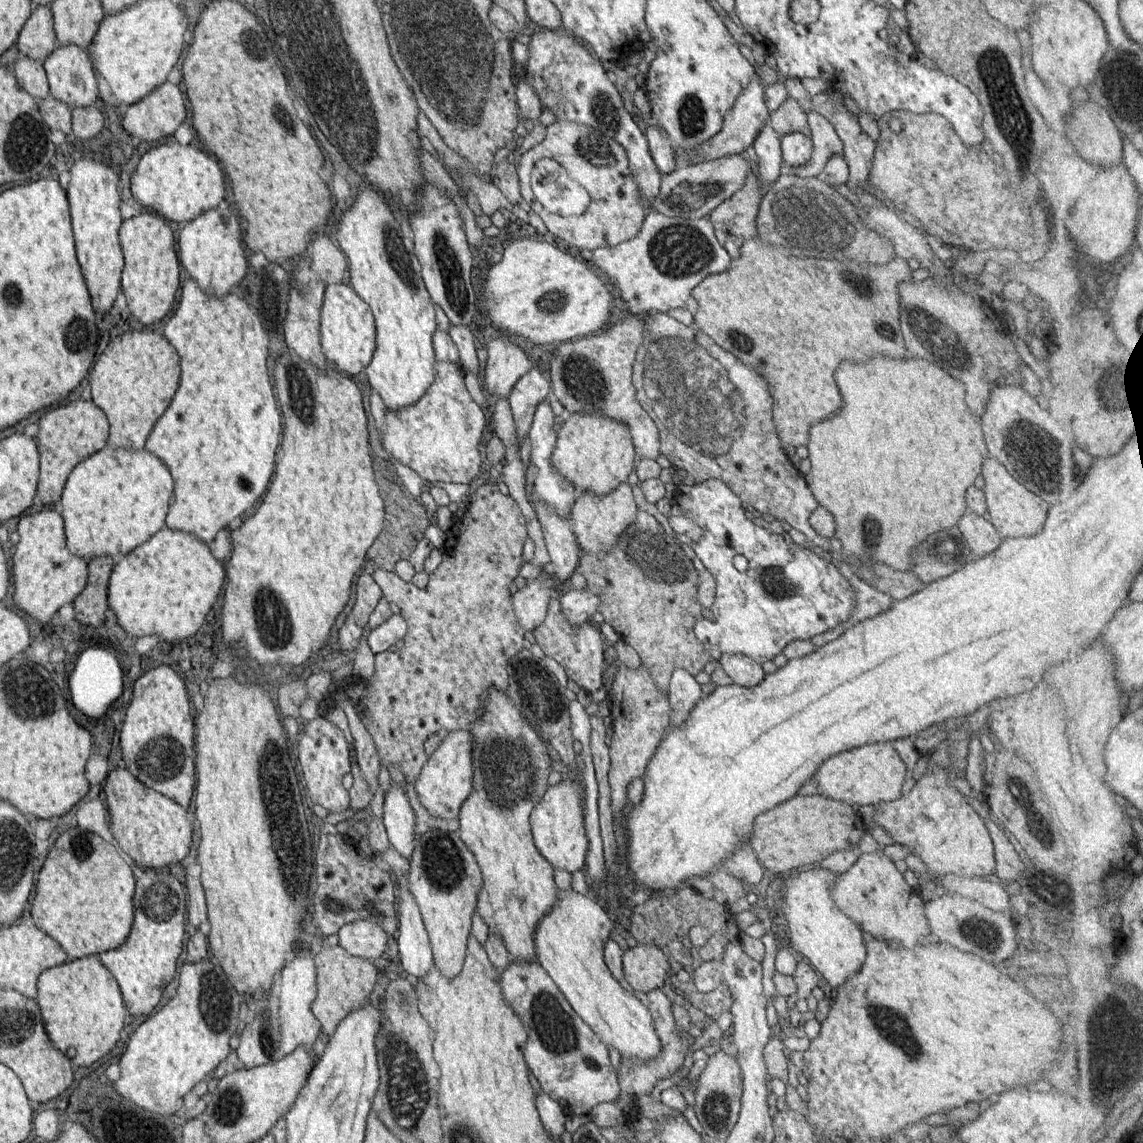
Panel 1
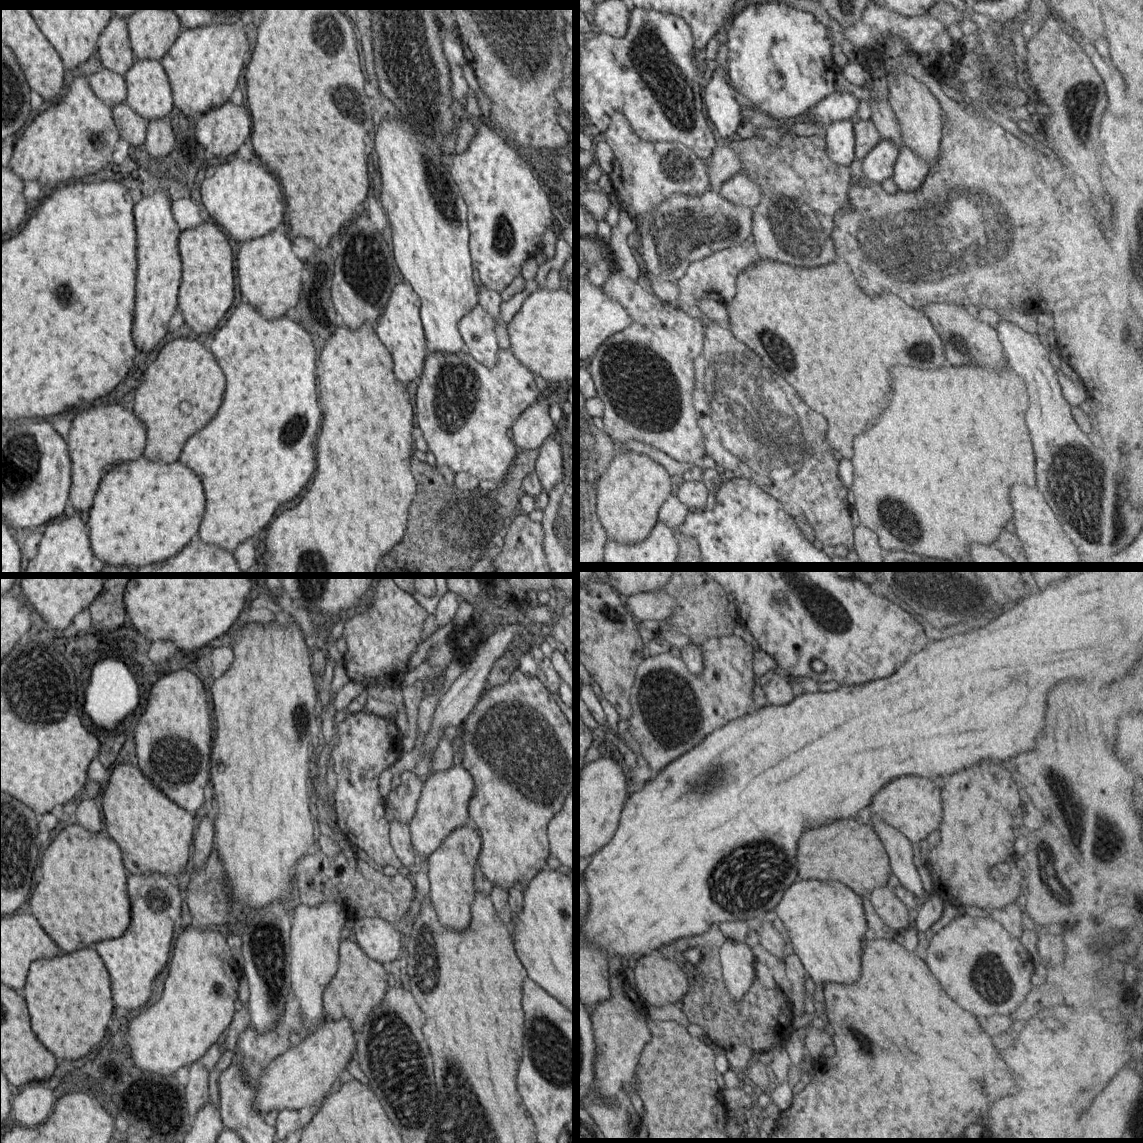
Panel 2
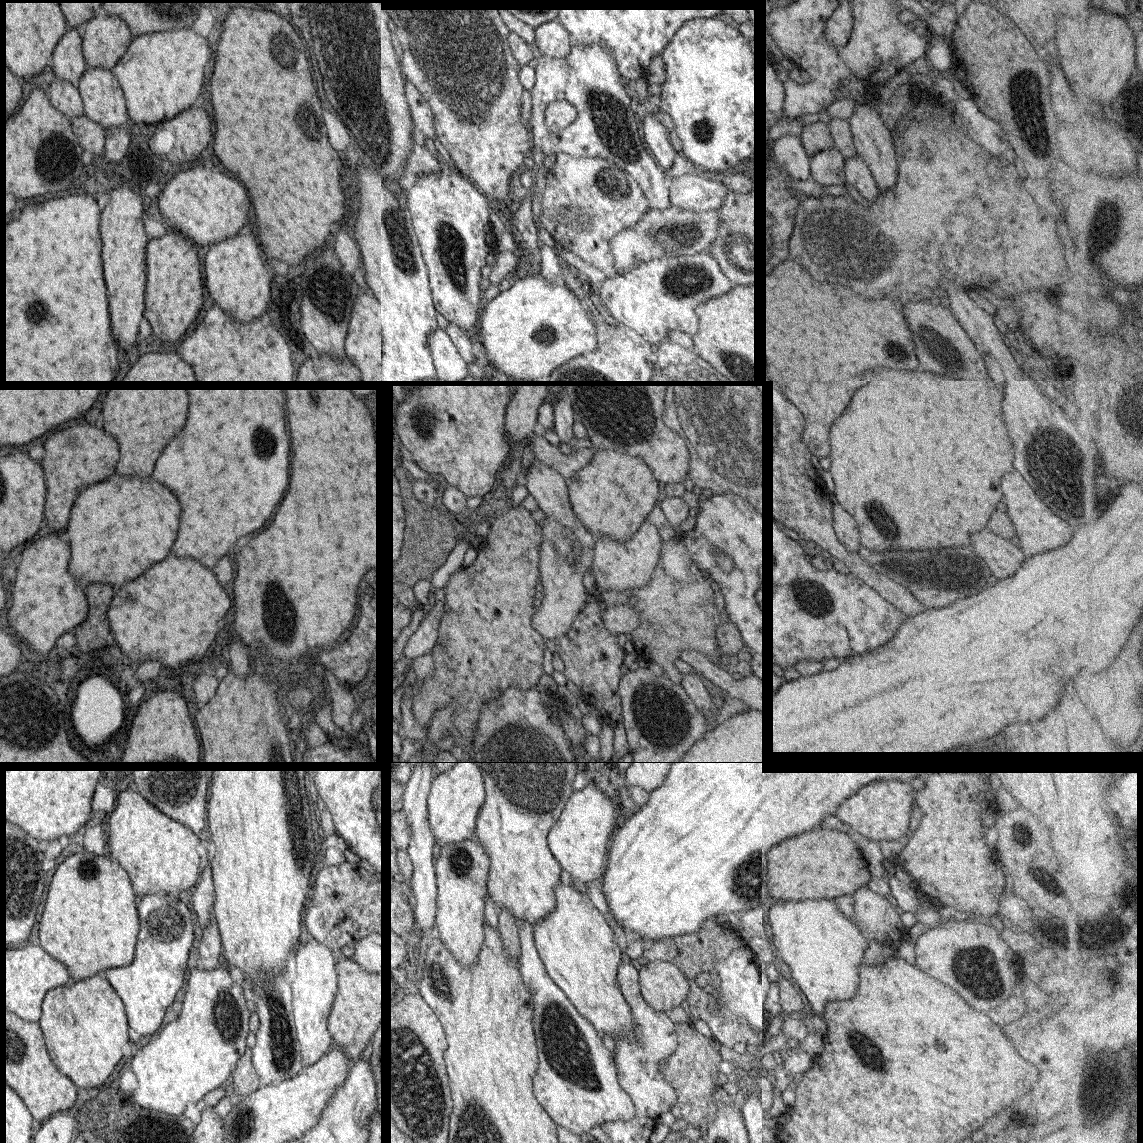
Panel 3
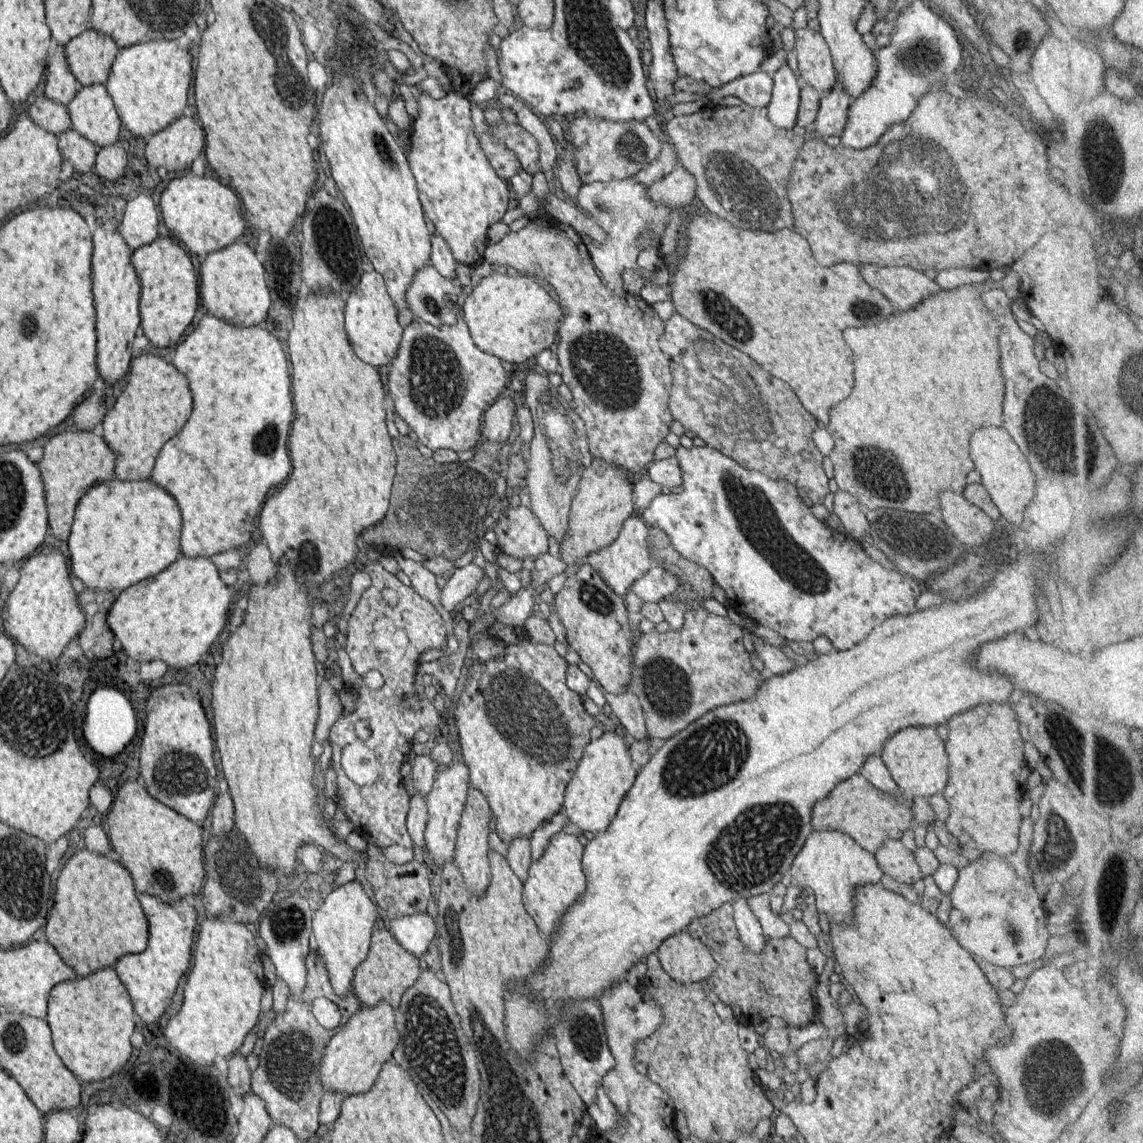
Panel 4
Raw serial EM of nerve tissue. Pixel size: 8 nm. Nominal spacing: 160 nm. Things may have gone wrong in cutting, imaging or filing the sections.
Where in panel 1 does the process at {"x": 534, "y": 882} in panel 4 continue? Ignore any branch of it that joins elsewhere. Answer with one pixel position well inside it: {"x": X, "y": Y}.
{"x": 570, "y": 941}

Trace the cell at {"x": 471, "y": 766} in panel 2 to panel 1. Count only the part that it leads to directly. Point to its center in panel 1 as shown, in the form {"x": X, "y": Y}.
{"x": 511, "y": 766}

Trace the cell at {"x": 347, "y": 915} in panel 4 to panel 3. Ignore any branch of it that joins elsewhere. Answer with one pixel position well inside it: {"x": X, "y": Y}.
{"x": 314, "y": 991}

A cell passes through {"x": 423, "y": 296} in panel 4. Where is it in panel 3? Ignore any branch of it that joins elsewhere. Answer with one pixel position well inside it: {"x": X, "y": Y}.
{"x": 450, "y": 365}

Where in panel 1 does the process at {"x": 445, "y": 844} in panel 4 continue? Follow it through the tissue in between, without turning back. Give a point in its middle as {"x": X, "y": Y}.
{"x": 446, "y": 779}

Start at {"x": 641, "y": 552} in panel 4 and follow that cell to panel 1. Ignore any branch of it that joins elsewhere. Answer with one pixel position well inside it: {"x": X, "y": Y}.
{"x": 597, "y": 522}

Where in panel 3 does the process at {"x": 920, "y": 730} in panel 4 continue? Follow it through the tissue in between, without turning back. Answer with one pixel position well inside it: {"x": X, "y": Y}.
{"x": 882, "y": 811}

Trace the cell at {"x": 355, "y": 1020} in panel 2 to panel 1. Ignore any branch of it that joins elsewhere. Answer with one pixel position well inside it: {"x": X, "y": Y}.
{"x": 345, "y": 982}

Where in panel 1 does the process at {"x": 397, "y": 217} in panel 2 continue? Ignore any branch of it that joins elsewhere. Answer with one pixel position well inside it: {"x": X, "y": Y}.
{"x": 385, "y": 271}

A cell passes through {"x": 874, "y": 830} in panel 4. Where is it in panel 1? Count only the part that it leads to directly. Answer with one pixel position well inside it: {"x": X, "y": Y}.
{"x": 804, "y": 831}

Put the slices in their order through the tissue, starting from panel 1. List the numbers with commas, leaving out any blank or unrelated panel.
1, 3, 2, 4

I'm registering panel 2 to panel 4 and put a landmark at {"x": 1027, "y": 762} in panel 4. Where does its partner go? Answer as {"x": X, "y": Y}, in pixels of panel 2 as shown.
{"x": 1027, "y": 816}

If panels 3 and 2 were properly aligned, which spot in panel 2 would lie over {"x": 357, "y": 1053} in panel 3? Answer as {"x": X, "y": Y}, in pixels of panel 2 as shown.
{"x": 342, "y": 1032}

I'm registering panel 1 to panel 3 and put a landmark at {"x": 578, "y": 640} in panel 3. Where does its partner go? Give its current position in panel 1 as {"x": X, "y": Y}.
{"x": 559, "y": 619}

